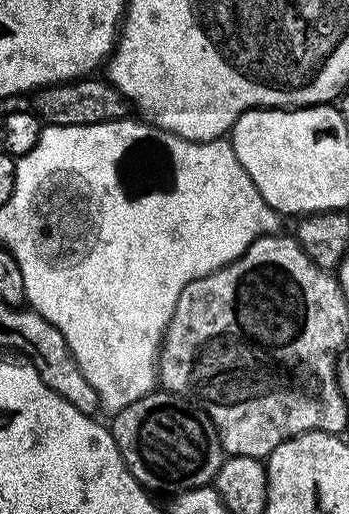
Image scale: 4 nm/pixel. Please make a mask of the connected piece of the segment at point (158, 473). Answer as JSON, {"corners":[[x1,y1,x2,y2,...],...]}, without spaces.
{"corners":[[152,391,114,414,112,421,115,422,110,422,109,428,116,447,121,451,121,459,125,459,129,471,144,489,164,489,167,495,174,495,214,482,225,456,223,444,213,419,209,419,207,412,188,398,166,391]]}

